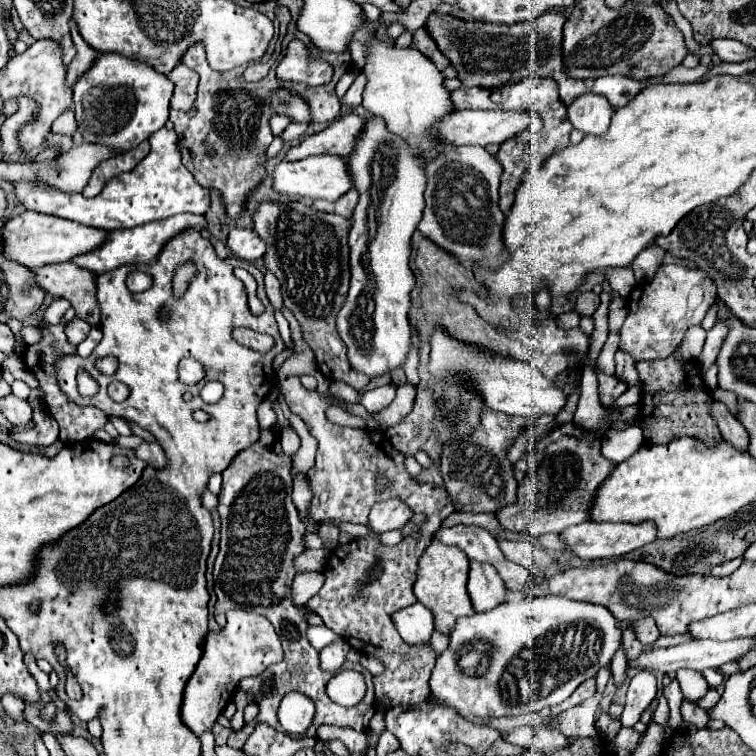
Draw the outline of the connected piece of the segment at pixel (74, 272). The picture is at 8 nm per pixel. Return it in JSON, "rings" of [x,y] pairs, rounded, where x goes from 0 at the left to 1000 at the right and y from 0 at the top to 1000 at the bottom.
{"rings":[[[86,345],[46,356],[46,366],[62,388],[91,396],[102,419],[112,422],[123,433],[134,427],[134,411],[126,390],[128,364],[123,364],[123,358],[112,358],[110,353],[102,353],[97,345]]]}

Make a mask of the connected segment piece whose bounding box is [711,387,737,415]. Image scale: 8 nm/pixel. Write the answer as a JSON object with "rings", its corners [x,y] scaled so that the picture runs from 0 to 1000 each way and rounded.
{"rings":[[[943,515],[940,517],[940,525],[943,528],[951,528],[951,530],[956,530],[964,541],[967,541],[967,546],[972,549],[972,536],[975,536],[975,525],[972,525],[972,520],[967,520],[967,517],[959,517],[959,515]]]}

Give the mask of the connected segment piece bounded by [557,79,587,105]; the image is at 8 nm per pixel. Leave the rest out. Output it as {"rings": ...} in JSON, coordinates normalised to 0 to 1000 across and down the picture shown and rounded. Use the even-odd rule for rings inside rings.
{"rings":[[[758,104],[758,110],[737,110],[737,112],[739,112],[739,128],[747,139],[753,139],[761,128],[776,123],[771,107],[763,107],[763,104]]]}

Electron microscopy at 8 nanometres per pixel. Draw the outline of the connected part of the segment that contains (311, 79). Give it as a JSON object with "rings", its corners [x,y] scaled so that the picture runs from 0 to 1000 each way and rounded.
{"rings":[[[388,52],[366,86],[366,102],[374,107],[390,104],[406,112],[430,112],[440,102],[440,89],[427,78],[409,78],[403,60]]]}

